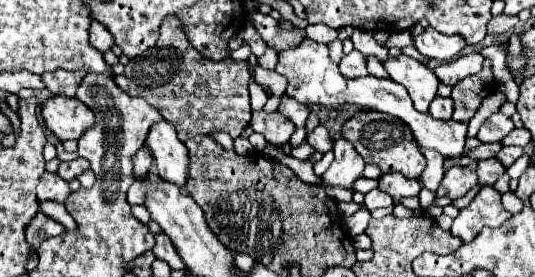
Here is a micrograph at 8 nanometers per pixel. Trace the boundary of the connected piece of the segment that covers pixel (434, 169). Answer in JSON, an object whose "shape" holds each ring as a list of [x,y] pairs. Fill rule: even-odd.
{"shape":[[[421,149],[421,153],[427,159],[427,167],[425,167],[423,175],[421,175],[421,185],[431,189],[431,191],[435,191],[439,187],[441,179],[443,179],[443,159],[445,157],[439,155],[433,149]]]}

